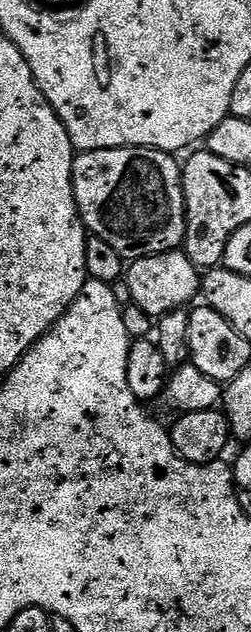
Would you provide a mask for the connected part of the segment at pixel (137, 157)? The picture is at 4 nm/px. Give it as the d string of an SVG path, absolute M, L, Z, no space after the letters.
M103 148L79 153L72 162L72 189L85 229L110 242L128 262L177 251L184 243L186 214L182 168L176 160L175 155L153 148Z

